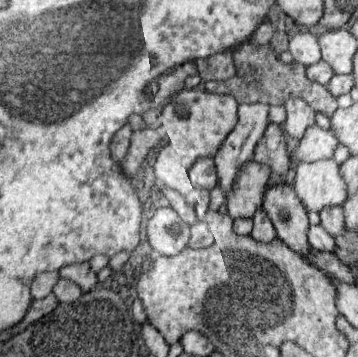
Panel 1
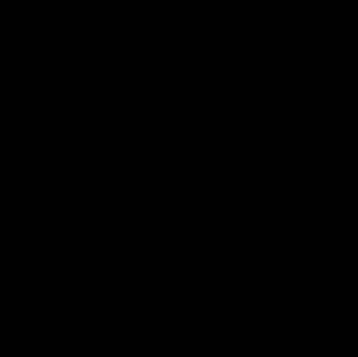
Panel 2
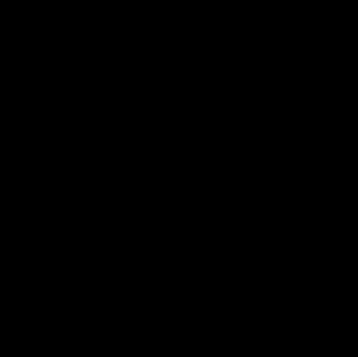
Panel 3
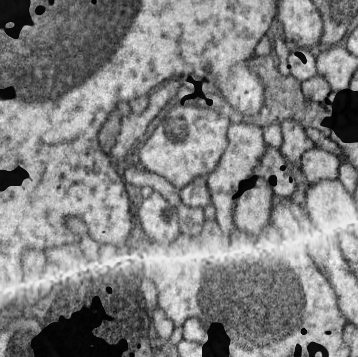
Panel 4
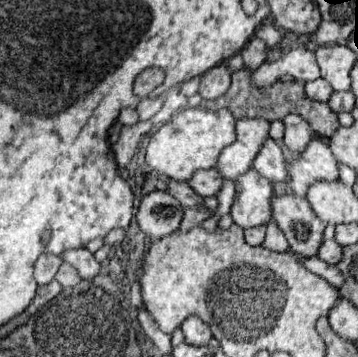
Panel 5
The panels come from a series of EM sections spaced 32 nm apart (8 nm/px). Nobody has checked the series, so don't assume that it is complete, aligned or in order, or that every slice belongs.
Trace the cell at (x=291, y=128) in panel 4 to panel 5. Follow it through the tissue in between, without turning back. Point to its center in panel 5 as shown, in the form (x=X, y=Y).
(x=298, y=131)

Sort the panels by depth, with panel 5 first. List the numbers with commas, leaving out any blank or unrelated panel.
5, 1, 4

